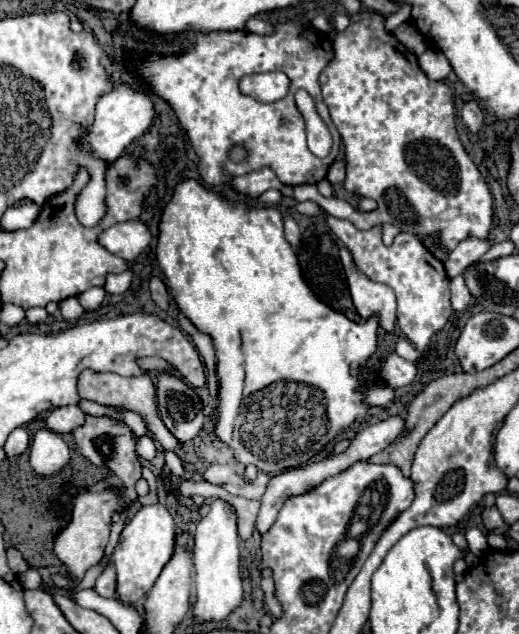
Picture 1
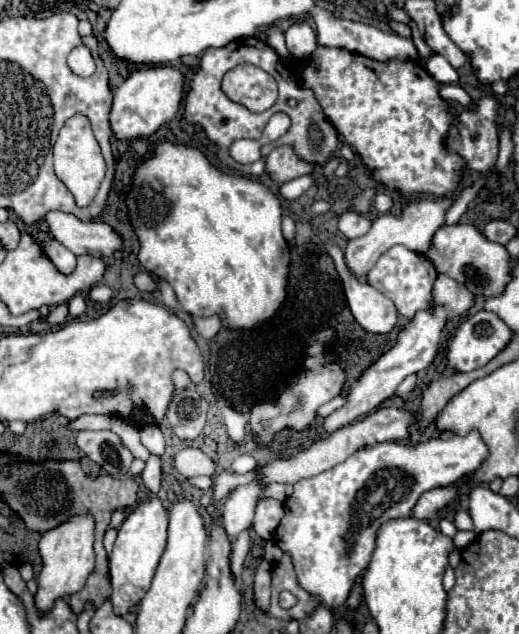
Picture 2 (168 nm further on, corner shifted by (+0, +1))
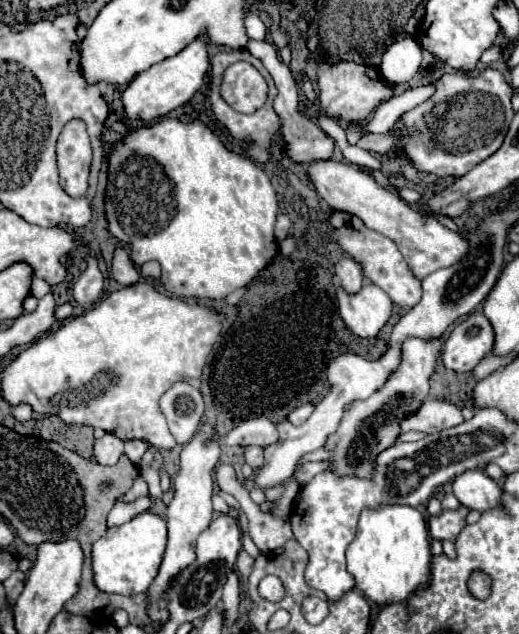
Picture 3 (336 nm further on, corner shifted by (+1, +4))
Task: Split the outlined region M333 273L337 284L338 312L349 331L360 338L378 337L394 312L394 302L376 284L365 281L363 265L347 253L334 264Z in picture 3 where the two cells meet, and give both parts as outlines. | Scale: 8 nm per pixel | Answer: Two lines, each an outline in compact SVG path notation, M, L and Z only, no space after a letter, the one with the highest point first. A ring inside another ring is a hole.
M347 253L334 264L333 273L336 284L342 286L346 292L359 292L364 286L363 265Z
M365 281L364 286L359 292L349 293L342 286L337 285L336 293L338 312L341 318L345 321L345 325L349 328L349 331L360 338L378 337L382 329L386 327L388 320L390 320L392 312L394 312L394 302L391 301L389 295L376 284L367 281Z

